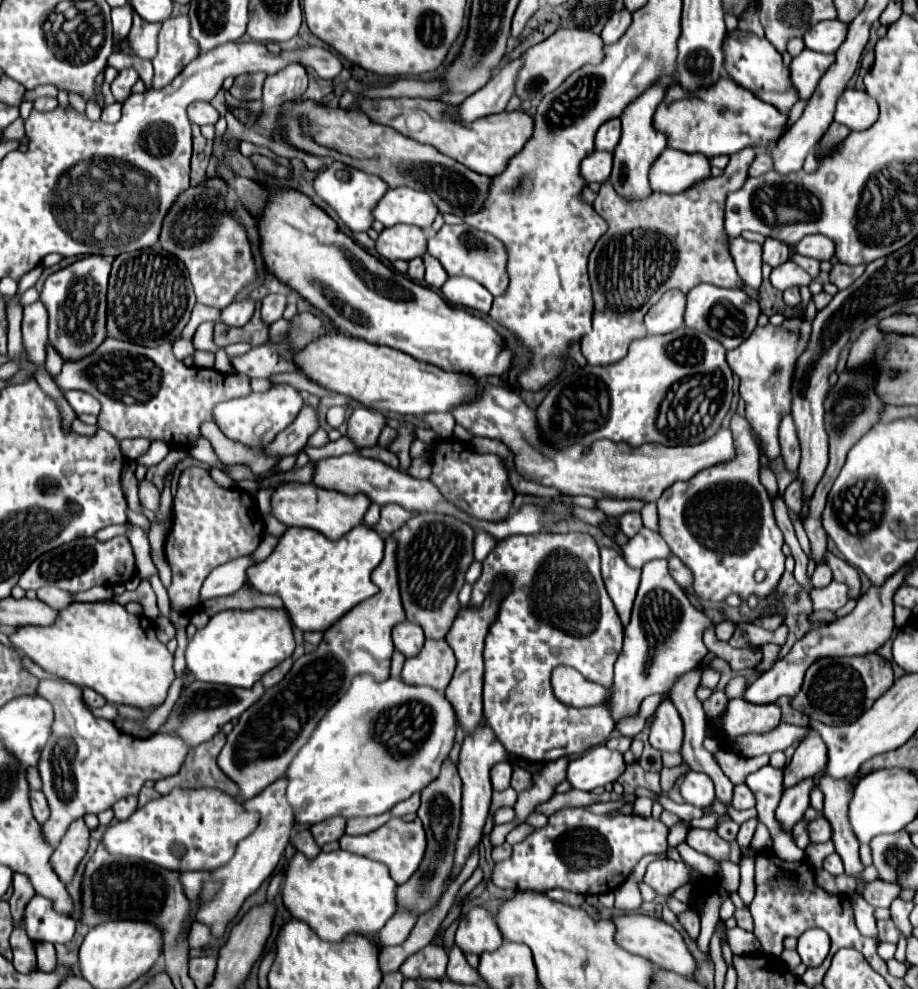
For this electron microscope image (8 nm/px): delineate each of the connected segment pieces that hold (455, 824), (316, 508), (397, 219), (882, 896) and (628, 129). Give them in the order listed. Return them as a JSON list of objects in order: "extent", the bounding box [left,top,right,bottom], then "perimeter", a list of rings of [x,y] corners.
[{"extent":[397,759,461,915],"perimeter":[[[451,759],[441,765],[439,777],[421,791],[421,807],[417,811],[417,817],[421,819],[423,829],[427,833],[427,853],[417,873],[407,883],[397,887],[397,903],[421,915],[439,897],[445,877],[453,867],[453,849],[461,817],[461,779],[457,775],[457,765]]]},{"extent":[271,483,371,539],"perimeter":[[[285,483],[277,487],[271,495],[271,513],[277,521],[281,521],[287,527],[309,527],[315,531],[321,531],[329,539],[339,539],[345,533],[349,533],[353,527],[363,523],[363,515],[369,509],[371,501],[363,495],[349,497],[337,491],[321,489],[313,483],[301,485],[301,483]]]},{"extent":[371,187,439,229],"perimeter":[[[397,187],[389,189],[371,213],[373,219],[381,221],[385,227],[407,223],[421,229],[429,229],[439,211],[427,197],[427,193],[419,193],[409,187]]]},{"extent":[861,879,901,909],"perimeter":[[[875,879],[867,885],[867,891],[863,891],[861,895],[865,897],[865,901],[869,905],[873,905],[875,909],[877,907],[885,907],[889,909],[891,901],[899,895],[901,887],[897,883],[889,883],[889,881],[881,881],[881,879]]]},{"extent":[609,75,673,199],"perimeter":[[[665,75],[661,77],[661,81],[653,83],[647,91],[643,91],[643,95],[639,95],[619,117],[623,123],[623,131],[621,131],[621,141],[613,151],[613,173],[609,177],[609,181],[613,183],[613,187],[617,189],[617,193],[621,193],[625,199],[643,199],[651,195],[651,187],[649,187],[649,167],[653,165],[653,161],[657,159],[657,155],[667,147],[667,135],[657,131],[653,125],[653,115],[657,111],[657,107],[661,105],[661,101],[665,99],[669,85],[673,85],[673,77]]]}]

